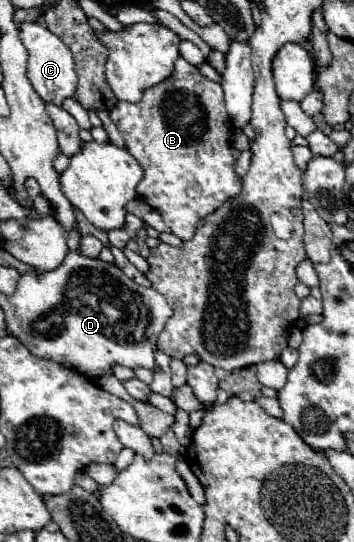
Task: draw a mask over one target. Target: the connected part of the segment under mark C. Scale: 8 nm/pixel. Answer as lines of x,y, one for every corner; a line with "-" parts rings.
23,22
21,24
21,40
23,46
29,52
29,64
27,64
27,78
33,84
35,92
49,104
61,106
65,98
75,96
77,88
77,74
75,74
75,64
73,64
73,54
71,50
57,38
49,28
43,24
35,22

